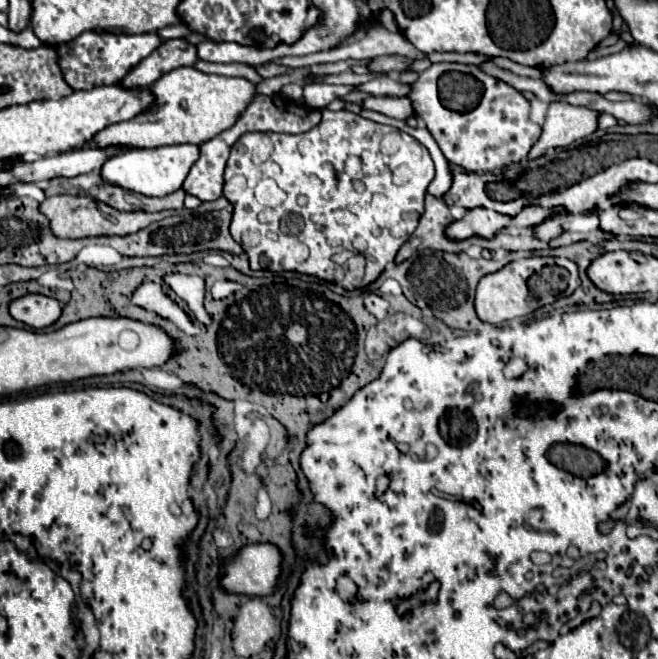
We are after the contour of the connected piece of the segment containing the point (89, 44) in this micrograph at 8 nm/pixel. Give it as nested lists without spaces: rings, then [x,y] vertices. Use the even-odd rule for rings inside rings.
[[[86,31],[84,35],[78,35],[76,39],[68,43],[56,45],[58,53],[58,67],[62,71],[64,81],[74,89],[92,89],[102,85],[114,85],[130,71],[130,67],[136,67],[144,55],[150,55],[158,45],[160,37],[156,33],[142,33],[142,35],[96,35],[94,31]]]

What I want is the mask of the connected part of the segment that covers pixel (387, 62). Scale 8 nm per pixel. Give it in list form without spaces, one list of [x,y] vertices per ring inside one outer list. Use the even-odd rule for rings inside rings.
[[[384,55],[384,57],[376,57],[370,65],[372,71],[406,71],[406,67],[410,65],[410,59],[402,57],[402,55]]]

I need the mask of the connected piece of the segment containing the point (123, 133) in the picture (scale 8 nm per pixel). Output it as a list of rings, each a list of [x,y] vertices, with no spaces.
[[[178,67],[170,73],[164,73],[158,81],[150,85],[152,91],[152,105],[132,117],[130,121],[114,123],[98,131],[90,145],[92,147],[126,147],[126,149],[148,149],[148,147],[162,147],[162,145],[178,145],[178,143],[192,143],[200,145],[216,137],[220,131],[226,131],[236,123],[240,111],[248,107],[254,99],[256,91],[248,79],[242,77],[222,77],[222,75],[208,75],[194,67]]]

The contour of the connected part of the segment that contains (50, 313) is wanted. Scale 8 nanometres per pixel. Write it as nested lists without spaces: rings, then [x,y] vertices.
[[[26,295],[10,303],[10,315],[32,329],[44,329],[58,321],[62,307],[56,299],[44,295]]]

